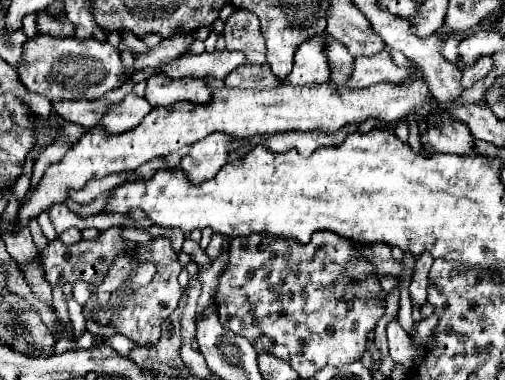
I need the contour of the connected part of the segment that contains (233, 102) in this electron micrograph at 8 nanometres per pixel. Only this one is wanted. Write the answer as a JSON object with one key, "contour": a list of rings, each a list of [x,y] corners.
{"contour":[[[415,78],[407,84],[373,84],[369,88],[361,88],[361,90],[349,90],[349,88],[337,88],[333,84],[317,84],[317,88],[301,88],[301,86],[277,86],[271,90],[235,90],[235,88],[219,88],[213,92],[213,102],[209,104],[193,104],[193,102],[185,102],[185,104],[173,104],[169,108],[153,108],[143,122],[129,130],[123,132],[119,136],[109,136],[105,134],[101,128],[91,128],[57,164],[51,164],[43,178],[39,180],[39,184],[33,188],[29,200],[25,200],[19,206],[19,226],[27,226],[29,220],[37,218],[41,212],[47,212],[51,206],[61,204],[69,198],[69,190],[79,190],[85,186],[87,180],[91,178],[101,178],[107,174],[117,174],[123,170],[131,170],[137,168],[153,158],[165,158],[171,152],[177,152],[183,146],[191,146],[199,140],[203,140],[205,136],[213,134],[213,132],[223,132],[229,134],[233,138],[249,138],[255,134],[277,134],[277,132],[289,132],[289,130],[323,130],[323,132],[337,132],[339,128],[343,128],[345,124],[351,122],[365,122],[367,118],[375,118],[375,120],[383,120],[383,122],[397,122],[401,118],[405,118],[409,112],[421,110],[423,106],[427,106],[429,102],[429,86],[425,80]]]}

